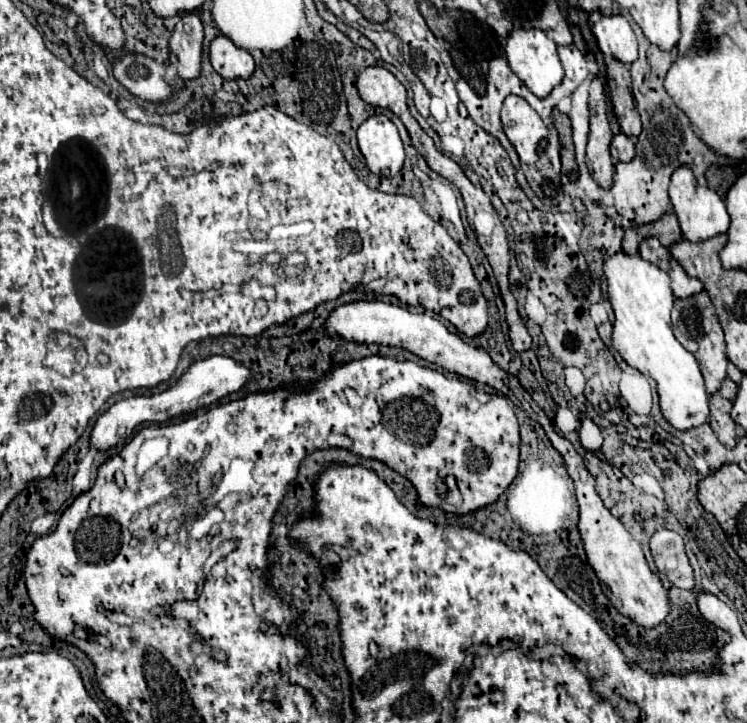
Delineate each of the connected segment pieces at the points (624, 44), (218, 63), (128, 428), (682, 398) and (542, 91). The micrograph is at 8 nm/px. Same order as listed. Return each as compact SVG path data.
M593 11L589 15L589 25L603 55L611 55L627 65L637 59L637 39L623 15L603 15Z
M223 35L211 41L211 63L213 63L213 69L223 79L229 79L229 81L249 79L255 71L255 61L251 53L237 47Z
M209 355L205 359L197 359L189 365L189 369L179 377L179 381L171 387L167 387L161 393L155 395L135 395L135 397L127 397L121 399L117 403L113 403L109 407L109 411L105 411L91 433L91 447L93 449L109 449L121 441L127 439L127 435L131 435L131 431L141 425L141 423L165 423L169 419L181 417L183 413L191 413L197 411L205 405L215 403L217 399L229 395L229 393L237 393L241 391L247 383L251 381L251 369L245 363L235 361L233 357L227 355Z
M619 251L605 261L603 273L609 285L609 301L615 311L613 349L631 367L655 379L661 413L675 429L685 431L703 425L709 417L707 391L697 359L673 335L671 307L675 297L667 271L645 261L641 255Z
M513 29L507 37L505 57L509 61L511 71L529 87L531 93L537 97L547 97L553 87L563 81L563 67L557 55L557 45L539 29Z

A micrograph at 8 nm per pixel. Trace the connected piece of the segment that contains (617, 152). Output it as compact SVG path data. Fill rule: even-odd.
M625 133L613 135L611 141L611 157L613 161L631 161L635 157L635 143Z

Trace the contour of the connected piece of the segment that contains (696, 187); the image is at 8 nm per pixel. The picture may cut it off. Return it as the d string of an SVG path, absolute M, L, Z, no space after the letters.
M681 165L679 169L673 171L671 185L669 185L669 197L671 197L673 209L677 213L677 219L679 219L679 225L681 225L685 239L703 241L703 239L711 239L719 233L727 233L729 215L727 215L723 199L713 189L699 185L693 171L687 165Z

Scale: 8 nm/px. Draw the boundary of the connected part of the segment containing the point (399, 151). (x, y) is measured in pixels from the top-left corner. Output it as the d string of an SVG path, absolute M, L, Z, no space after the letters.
M373 115L357 129L357 143L375 175L395 177L405 163L405 149L395 123L385 115Z

